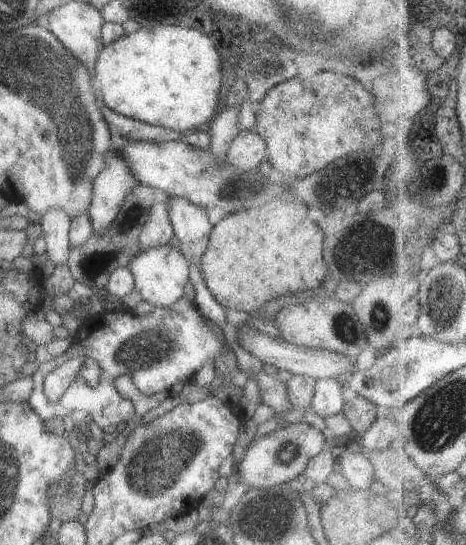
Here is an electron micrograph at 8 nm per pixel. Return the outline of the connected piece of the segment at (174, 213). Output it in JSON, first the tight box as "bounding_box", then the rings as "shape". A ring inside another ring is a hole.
{"bounding_box":[166,196,212,266],"shape":[[[168,196],[166,208],[176,248],[181,251],[188,266],[198,266],[212,224],[202,207],[187,199]]]}

